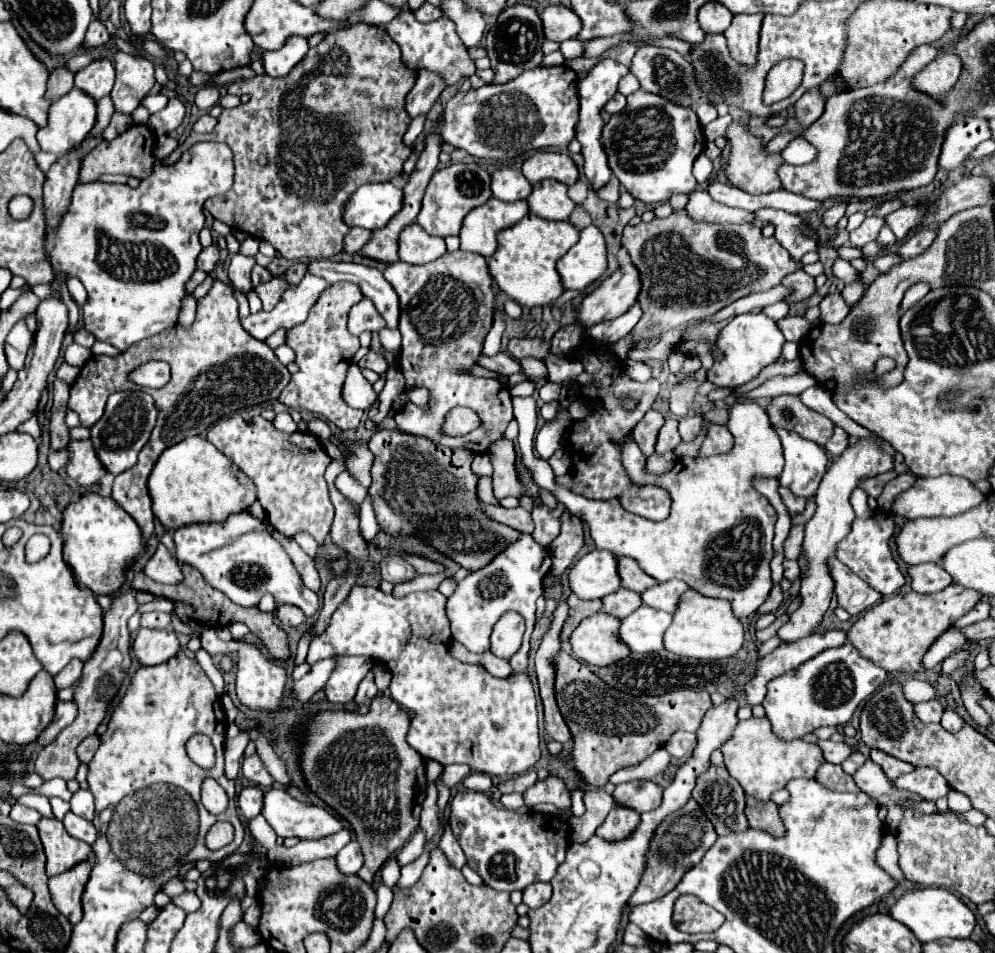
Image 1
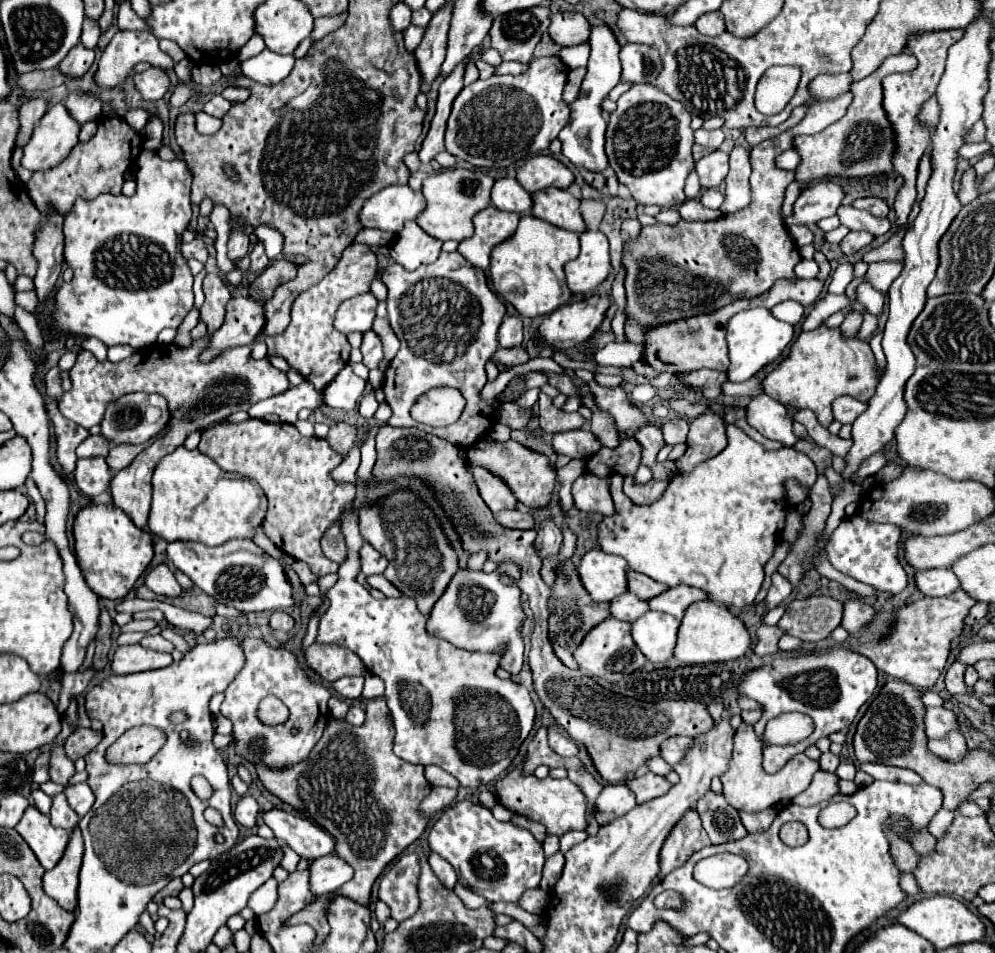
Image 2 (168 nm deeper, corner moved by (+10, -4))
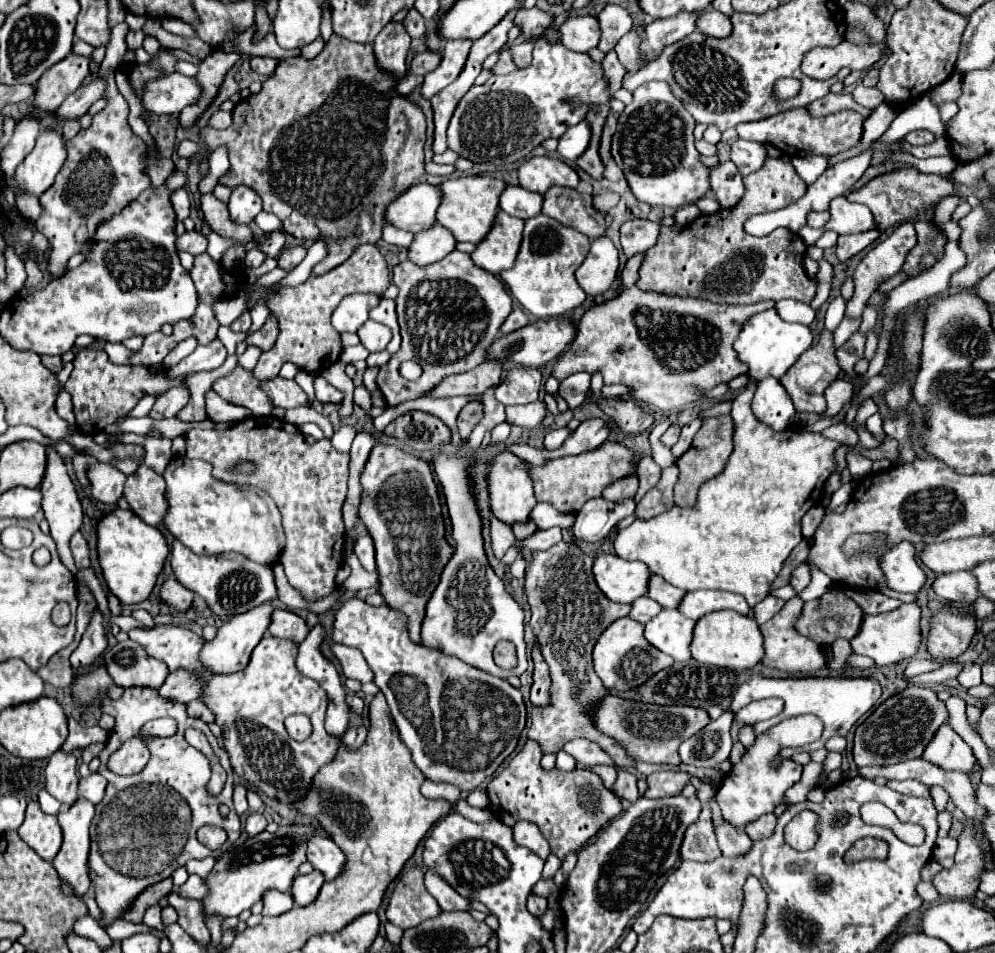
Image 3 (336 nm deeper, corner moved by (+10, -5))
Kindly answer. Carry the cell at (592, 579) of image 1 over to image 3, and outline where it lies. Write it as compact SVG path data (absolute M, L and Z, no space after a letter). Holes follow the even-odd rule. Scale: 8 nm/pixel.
M599 554L595 556L593 576L599 590L611 602L631 604L647 592L651 572L643 562L629 562L613 554Z

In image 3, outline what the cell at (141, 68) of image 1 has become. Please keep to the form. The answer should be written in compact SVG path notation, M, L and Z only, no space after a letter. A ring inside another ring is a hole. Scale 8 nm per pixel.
M167 74L145 82L143 106L153 114L179 114L185 106L193 104L201 94L193 78L181 74Z

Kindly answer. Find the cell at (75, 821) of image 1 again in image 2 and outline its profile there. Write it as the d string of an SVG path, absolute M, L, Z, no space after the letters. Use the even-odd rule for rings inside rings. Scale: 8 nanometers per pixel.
M59 793L53 797L53 807L51 807L51 823L55 827L63 827L67 831L73 831L73 827L79 823L79 815L69 807L65 793Z

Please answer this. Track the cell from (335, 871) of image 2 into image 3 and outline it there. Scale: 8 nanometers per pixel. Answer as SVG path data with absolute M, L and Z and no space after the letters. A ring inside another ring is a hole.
M313 870L311 874L305 874L305 876L297 876L293 880L293 900L297 906L307 906L309 902L313 902L323 886L325 878L319 870Z

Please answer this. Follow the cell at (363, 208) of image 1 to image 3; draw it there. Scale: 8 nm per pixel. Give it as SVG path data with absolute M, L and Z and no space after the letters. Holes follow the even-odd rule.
M413 184L385 208L385 222L399 230L421 232L435 224L435 212L441 204L441 192L431 184Z

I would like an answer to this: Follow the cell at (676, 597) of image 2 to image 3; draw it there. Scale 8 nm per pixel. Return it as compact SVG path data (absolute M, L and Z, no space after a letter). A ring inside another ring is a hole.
M723 590L687 592L681 598L681 604L677 606L677 610L691 620L697 620L715 610L727 610L727 608L735 610L739 614L749 612L749 606L747 606L745 598L741 598L741 594L731 594L731 592L723 592Z

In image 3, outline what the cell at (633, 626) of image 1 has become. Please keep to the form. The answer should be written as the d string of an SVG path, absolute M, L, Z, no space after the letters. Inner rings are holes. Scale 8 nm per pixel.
M661 610L653 620L645 624L645 640L675 658L675 662L685 662L691 658L689 644L695 622L681 616L677 610Z

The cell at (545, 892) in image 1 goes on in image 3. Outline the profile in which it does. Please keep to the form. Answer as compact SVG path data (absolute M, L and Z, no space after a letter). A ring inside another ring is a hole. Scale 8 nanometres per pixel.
M531 894L531 896L527 898L527 910L529 910L533 916L541 916L541 914L547 910L547 900L541 898L541 896Z

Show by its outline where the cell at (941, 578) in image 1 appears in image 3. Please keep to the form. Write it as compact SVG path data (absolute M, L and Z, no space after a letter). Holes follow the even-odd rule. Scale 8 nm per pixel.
M971 572L939 574L933 582L933 592L945 602L971 602L977 598L977 580Z

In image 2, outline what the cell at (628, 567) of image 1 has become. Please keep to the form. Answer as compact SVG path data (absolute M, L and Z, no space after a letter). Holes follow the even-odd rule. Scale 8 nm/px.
M629 571L629 591L635 593L637 597L641 599L651 599L651 597L657 597L659 593L667 591L669 587L659 583L659 581L653 581L651 577L643 575L643 573L637 573L637 571Z

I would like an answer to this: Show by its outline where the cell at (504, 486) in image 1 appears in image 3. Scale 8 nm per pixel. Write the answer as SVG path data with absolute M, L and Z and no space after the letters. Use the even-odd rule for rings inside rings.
M607 440L593 452L547 460L541 466L529 464L529 476L533 480L535 498L539 502L547 502L565 514L577 514L587 500L601 496L605 486L609 486L617 478L623 478L625 474L635 472L635 464L631 460L633 460L631 450L627 450L623 444Z

